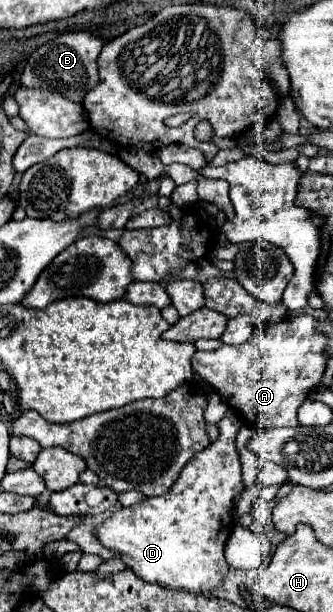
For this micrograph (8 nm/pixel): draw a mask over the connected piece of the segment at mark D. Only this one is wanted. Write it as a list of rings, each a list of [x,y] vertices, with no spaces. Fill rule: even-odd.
[[[229,410],[225,414],[225,418],[219,422],[217,442],[213,442],[211,446],[207,446],[207,450],[199,452],[193,460],[189,460],[177,482],[165,494],[147,498],[145,502],[131,508],[121,508],[97,528],[97,538],[107,548],[111,548],[127,564],[127,568],[139,574],[139,578],[143,578],[145,582],[163,584],[171,590],[177,588],[195,594],[209,594],[211,590],[217,590],[223,584],[223,578],[229,570],[229,564],[223,556],[223,548],[231,534],[229,524],[233,524],[233,498],[243,490],[241,458],[235,444],[235,436],[243,426],[243,420],[237,418],[241,416],[235,410]]]

